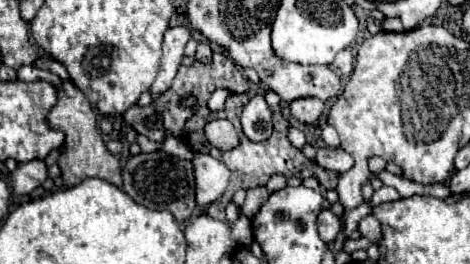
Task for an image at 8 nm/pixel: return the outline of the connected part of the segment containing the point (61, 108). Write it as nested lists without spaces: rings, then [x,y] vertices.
[[[65,80],[65,82],[59,84],[59,88],[57,88],[57,104],[49,110],[45,120],[47,120],[47,124],[53,130],[59,130],[59,132],[65,134],[65,142],[61,144],[61,156],[57,160],[65,186],[77,186],[85,178],[103,178],[103,180],[107,180],[107,182],[111,182],[111,184],[121,188],[121,166],[119,166],[119,160],[105,148],[105,142],[103,142],[103,138],[101,138],[101,134],[97,130],[97,112],[93,110],[93,106],[85,98],[85,94],[73,82]]]

